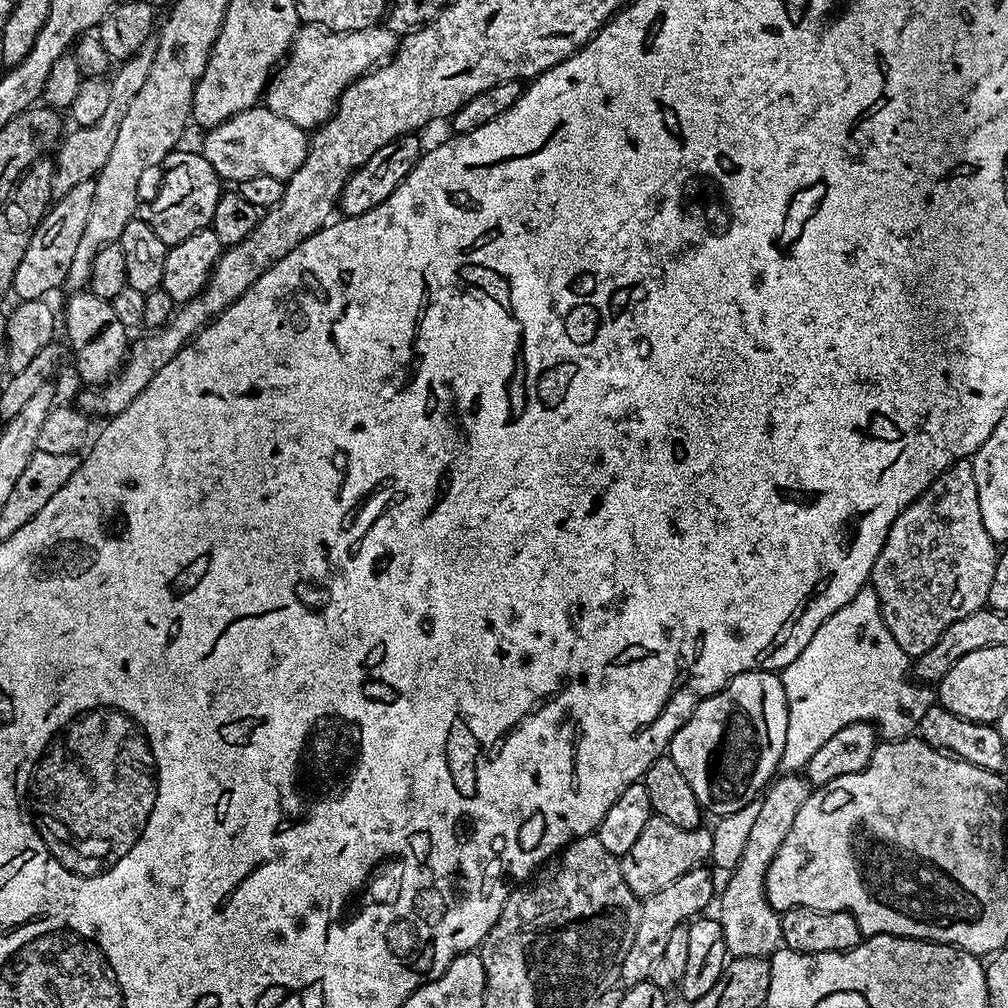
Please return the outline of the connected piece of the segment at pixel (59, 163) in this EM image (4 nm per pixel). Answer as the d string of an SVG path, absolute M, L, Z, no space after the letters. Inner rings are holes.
M149 42L142 46L140 52L135 52L130 59L123 61L117 67L120 69L117 70L116 77L111 77L110 80L110 102L106 105L106 114L102 114L102 118L98 118L94 126L73 127L72 133L69 136L67 133L59 141L54 152L56 169L52 178L53 197L59 198L66 195L70 190L74 190L74 186L78 186L78 182L96 177L102 170L102 166L106 166L106 158L110 158L110 150L118 139L118 129L122 126L122 118L126 118L126 110L130 110L130 102L134 102L138 90L142 90L142 85L146 82L146 74L150 74L154 53L156 53L156 45Z

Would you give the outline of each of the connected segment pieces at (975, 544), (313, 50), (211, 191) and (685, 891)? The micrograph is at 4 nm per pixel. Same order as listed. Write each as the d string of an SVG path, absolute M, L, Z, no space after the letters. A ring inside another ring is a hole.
M971 459L951 464L938 479L909 507L898 514L886 534L886 542L872 567L870 586L878 594L880 613L886 622L886 630L898 642L900 650L910 658L926 654L946 626L974 614L985 607L990 594L990 582L994 582L997 541L986 534L982 526L982 513L978 511L978 486L974 486L974 470Z
M304 24L297 31L286 59L268 81L266 107L274 114L294 122L294 126L305 130L315 129L331 118L341 94L357 78L383 64L397 47L397 33L386 26L334 32L318 24Z
M174 150L164 160L164 181L161 182L156 197L149 202L148 209L145 212L143 209L142 212L142 219L148 223L150 230L154 230L154 234L158 234L158 238L162 238L162 242L169 246L209 227L214 218L214 206L218 206L222 195L221 178L214 166L206 162L204 155L199 151L180 151Z
M701 866L682 874L670 886L658 890L658 894L643 897L638 918L638 930L634 930L634 942L630 942L630 950L626 950L626 958L622 958L622 970L619 983L624 986L643 984L648 980L650 969L654 967L658 958L666 954L666 941L670 938L674 926L691 921L705 911L708 903L713 903L718 892L718 884L712 881L707 867Z

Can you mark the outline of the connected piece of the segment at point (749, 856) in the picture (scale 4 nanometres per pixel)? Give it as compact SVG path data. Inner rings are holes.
M780 774L769 783L758 800L758 814L750 835L746 838L746 850L742 850L742 858L736 868L731 869L728 885L723 885L718 896L720 913L718 919L722 926L724 941L728 947L729 957L763 956L771 957L781 947L780 913L775 912L764 893L766 870L778 846L790 834L790 826L794 826L794 817L802 810L802 802L806 802L810 785L803 775Z

